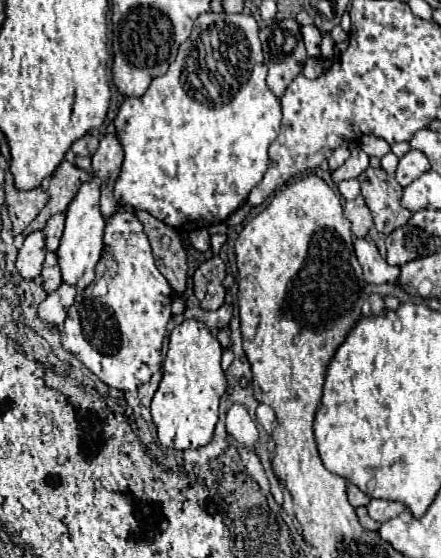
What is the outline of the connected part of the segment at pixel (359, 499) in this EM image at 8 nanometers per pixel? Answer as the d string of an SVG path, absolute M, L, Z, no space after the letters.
M348 483L346 487L348 487L348 489L346 489L346 493L348 493L348 501L350 501L354 507L360 507L360 505L368 505L368 503L370 503L370 497L368 497L366 493L362 493L356 485Z

